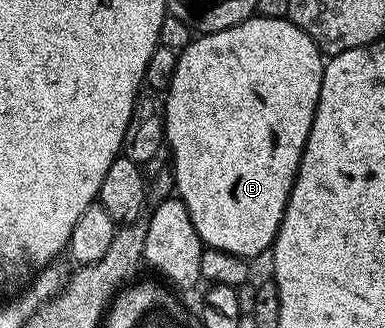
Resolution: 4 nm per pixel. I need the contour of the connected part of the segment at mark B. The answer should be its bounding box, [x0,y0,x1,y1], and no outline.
[164,17,323,261]

